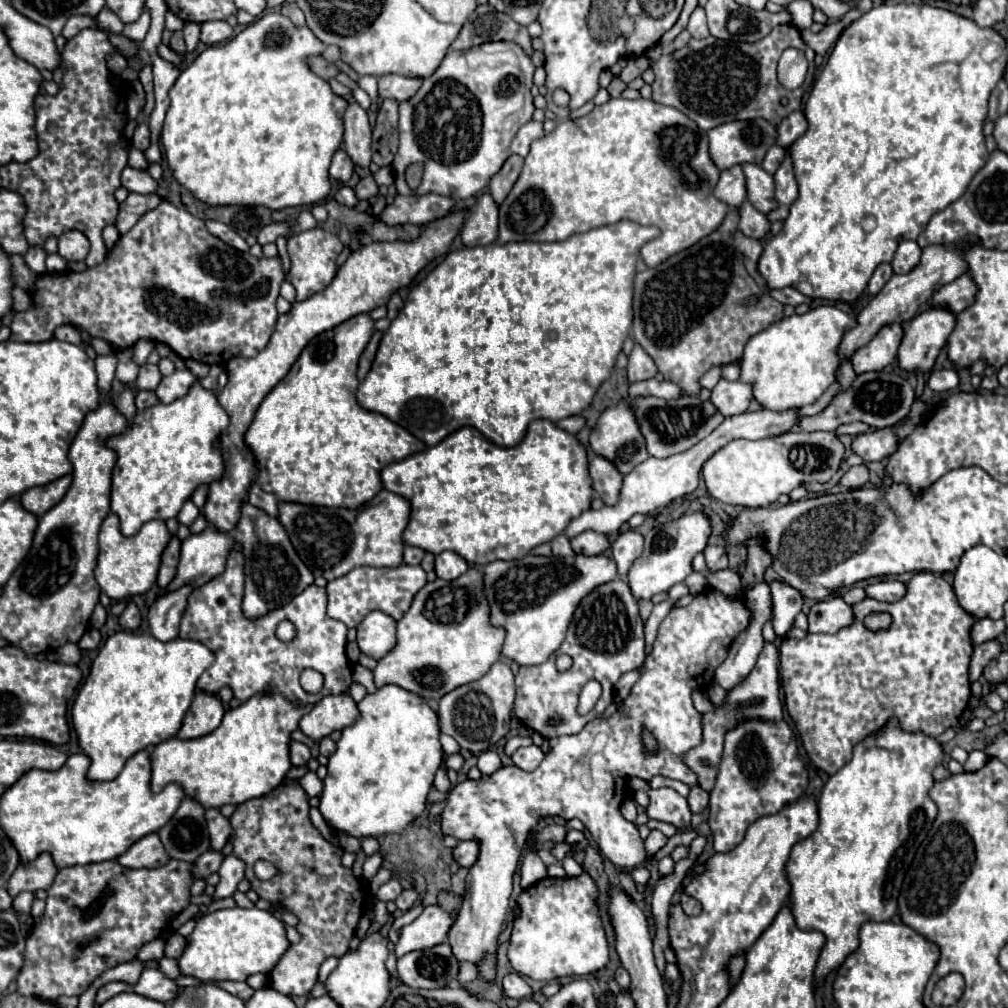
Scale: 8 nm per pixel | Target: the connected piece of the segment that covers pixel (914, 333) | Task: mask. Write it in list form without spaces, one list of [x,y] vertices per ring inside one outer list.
[[[929,308],[905,324],[905,336],[899,346],[899,368],[905,372],[931,372],[941,348],[955,328],[955,314],[945,308]]]

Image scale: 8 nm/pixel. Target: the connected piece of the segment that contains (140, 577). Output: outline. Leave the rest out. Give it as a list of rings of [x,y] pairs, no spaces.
[[[109,514],[99,530],[99,558],[95,568],[95,580],[111,600],[125,600],[135,594],[145,594],[157,580],[161,554],[169,542],[171,534],[163,520],[151,520],[135,536],[123,536],[119,532],[119,518]]]

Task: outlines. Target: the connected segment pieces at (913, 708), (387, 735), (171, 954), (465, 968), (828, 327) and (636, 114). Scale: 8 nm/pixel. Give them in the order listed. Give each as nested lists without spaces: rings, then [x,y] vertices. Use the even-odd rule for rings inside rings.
[[[917,572],[907,582],[907,594],[899,602],[879,602],[865,598],[853,606],[855,622],[837,634],[807,634],[803,640],[785,638],[781,656],[781,684],[785,706],[799,730],[803,748],[811,762],[827,774],[835,774],[853,756],[853,746],[871,734],[881,732],[891,718],[897,718],[905,732],[923,732],[939,736],[959,722],[971,698],[967,668],[973,654],[969,628],[975,622],[967,614],[953,592],[953,586],[933,572]],[[887,612],[891,626],[885,630],[869,630],[861,622],[869,614]]]
[[[385,684],[377,692],[367,694],[357,704],[357,708],[359,720],[343,730],[335,754],[329,756],[329,772],[323,780],[319,810],[333,828],[343,830],[355,838],[397,834],[425,810],[427,794],[433,786],[433,776],[443,762],[437,710],[433,710],[429,700],[421,698],[419,694],[393,684]]]
[[[173,932],[169,938],[167,938],[167,944],[165,944],[165,956],[167,958],[179,958],[181,952],[185,948],[185,938],[179,936],[177,932]]]
[[[461,962],[461,968],[459,968],[459,982],[471,982],[477,978],[477,964],[473,962]]]
[[[831,304],[811,308],[807,314],[793,314],[783,318],[763,332],[755,334],[741,358],[741,382],[753,386],[753,398],[765,410],[781,412],[795,410],[819,400],[819,396],[835,382],[837,346],[845,334],[855,326],[855,316],[845,314]]]
[[[611,98],[607,104],[595,106],[579,120],[559,122],[551,134],[533,142],[519,180],[499,206],[497,244],[563,242],[573,234],[631,220],[643,226],[657,226],[661,230],[661,236],[641,248],[641,260],[651,268],[709,236],[721,224],[727,214],[727,206],[713,196],[717,180],[719,168],[709,158],[707,132],[693,120],[677,108],[657,104],[653,100]]]

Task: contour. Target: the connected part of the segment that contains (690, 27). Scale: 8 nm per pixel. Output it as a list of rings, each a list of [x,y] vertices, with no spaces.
[[[697,6],[689,18],[687,24],[687,32],[693,38],[707,38],[709,36],[709,28],[707,28],[707,18],[705,18],[705,10],[701,6]]]

